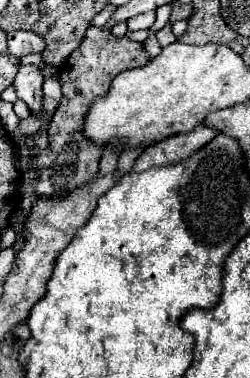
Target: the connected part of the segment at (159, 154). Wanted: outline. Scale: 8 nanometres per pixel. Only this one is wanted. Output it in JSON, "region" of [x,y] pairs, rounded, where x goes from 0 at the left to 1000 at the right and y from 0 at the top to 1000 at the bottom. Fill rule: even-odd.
{"region":[[[792,328],[768,349],[744,354],[696,354],[672,360],[608,386],[592,386],[552,423],[536,429],[544,455],[592,450],[608,439],[648,439],[648,434],[688,434],[712,423],[736,423],[744,413],[760,413],[776,397],[808,392],[824,376],[840,376],[864,354],[880,354],[880,344],[864,339],[824,339],[824,328]]]}

